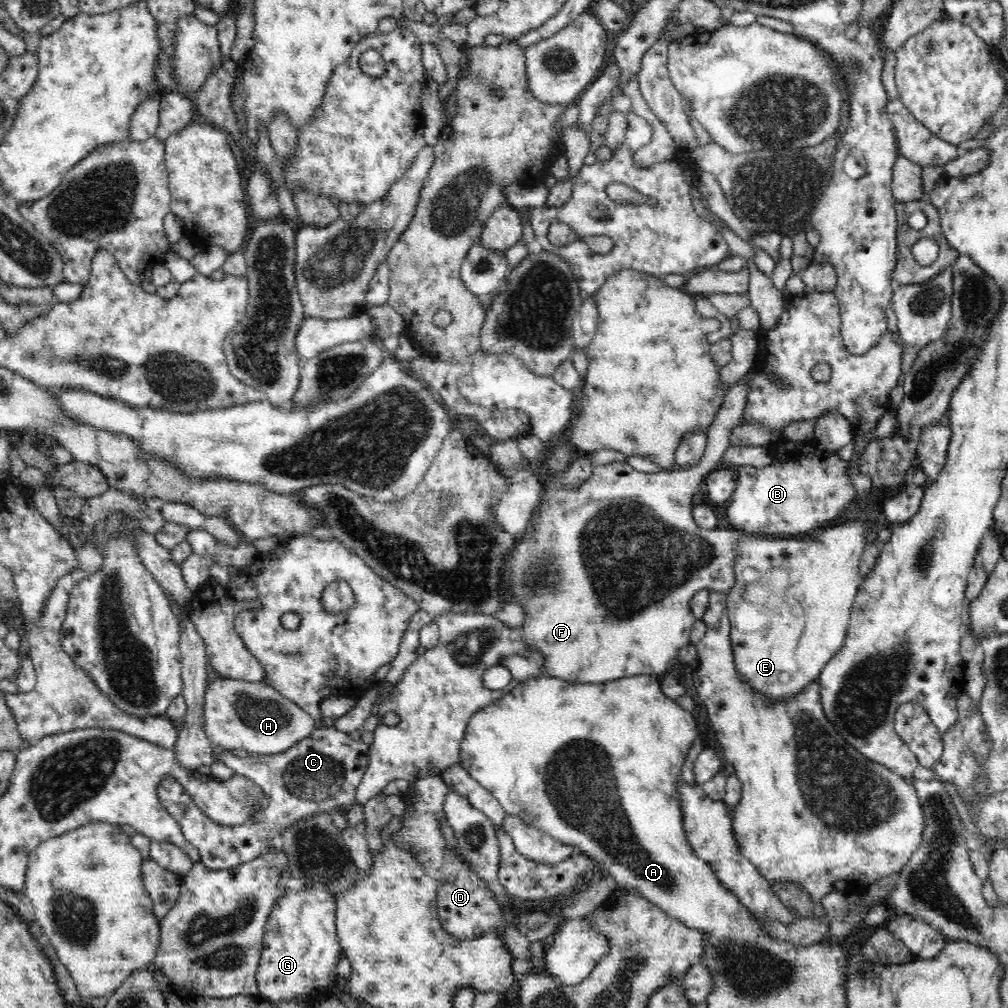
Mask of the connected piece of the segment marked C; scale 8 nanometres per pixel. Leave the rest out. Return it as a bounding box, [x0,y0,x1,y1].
[158,724,369,870]

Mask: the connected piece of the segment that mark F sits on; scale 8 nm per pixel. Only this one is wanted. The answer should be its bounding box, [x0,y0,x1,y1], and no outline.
[503,376,747,684]

